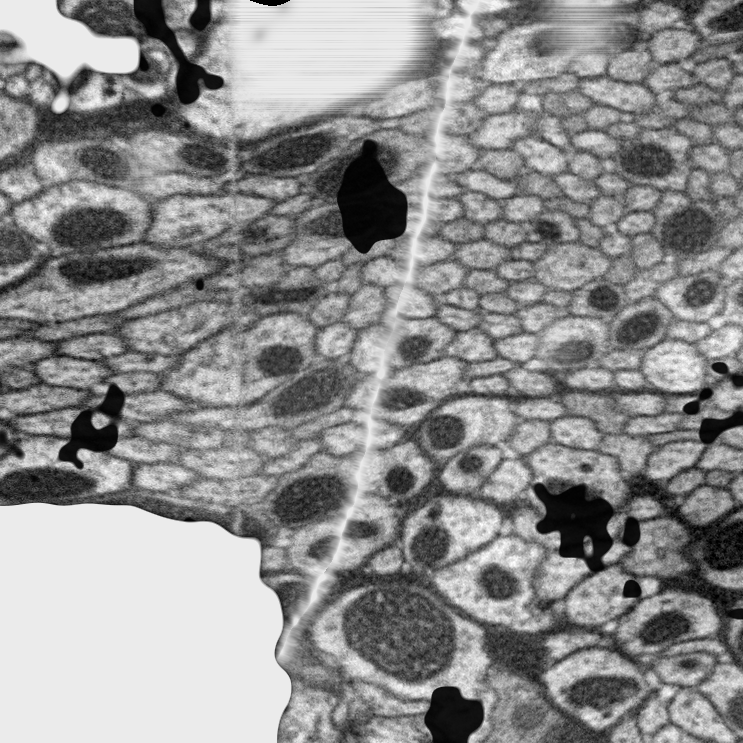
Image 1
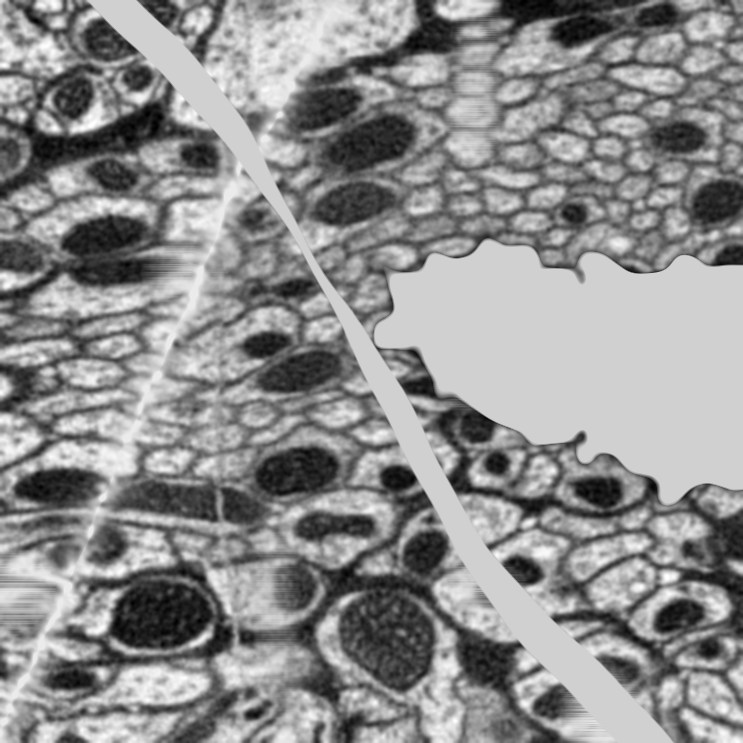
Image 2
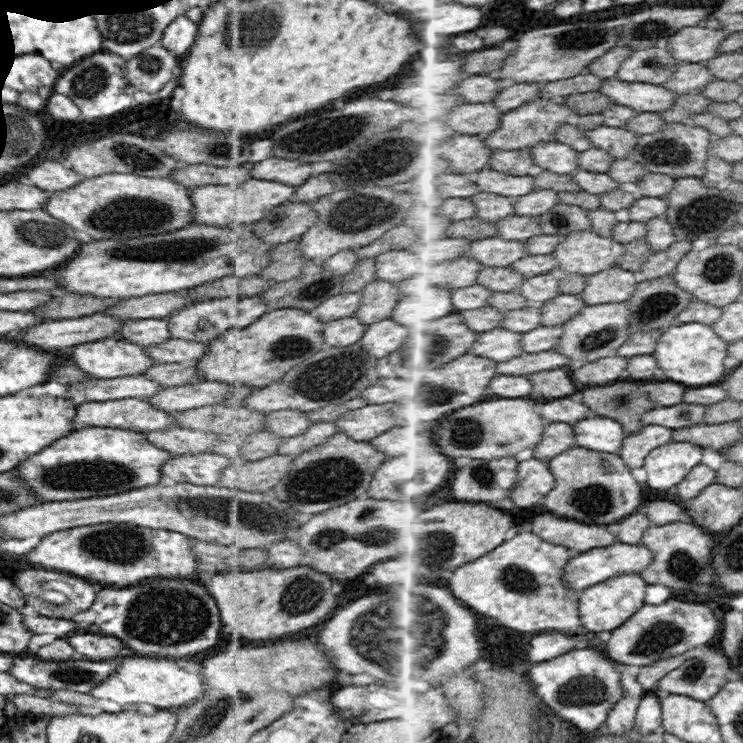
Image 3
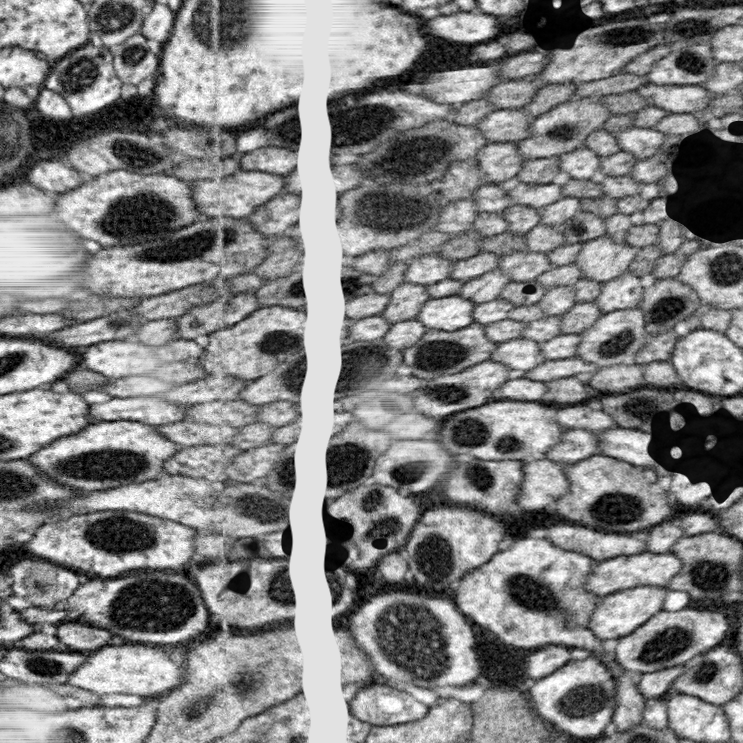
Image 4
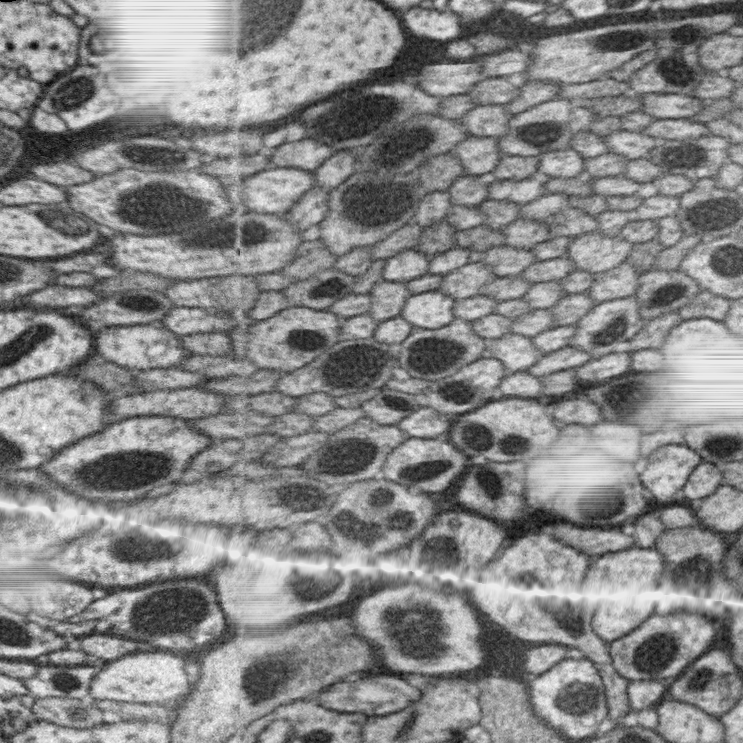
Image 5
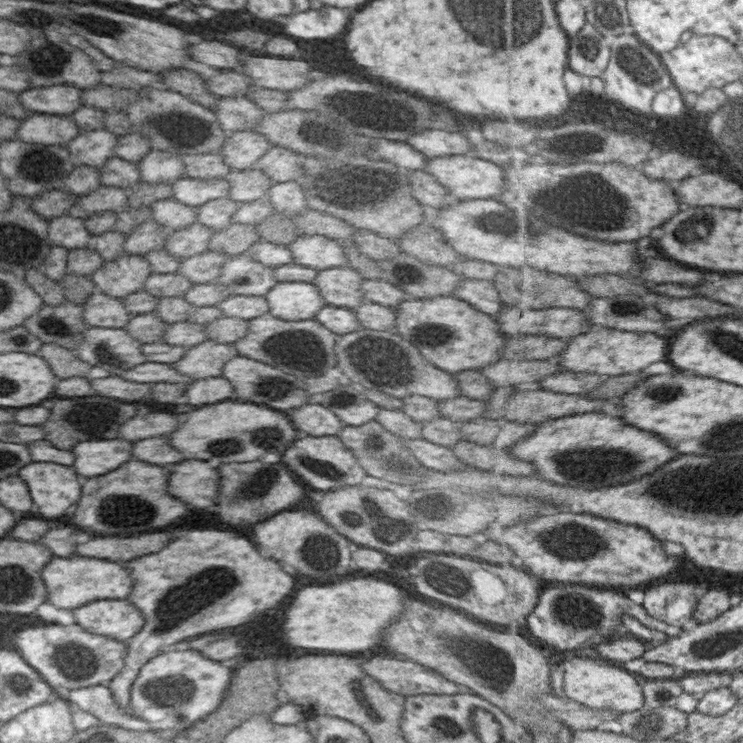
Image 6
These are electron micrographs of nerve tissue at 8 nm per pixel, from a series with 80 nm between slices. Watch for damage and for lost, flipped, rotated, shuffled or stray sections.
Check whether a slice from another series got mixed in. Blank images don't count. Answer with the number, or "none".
none

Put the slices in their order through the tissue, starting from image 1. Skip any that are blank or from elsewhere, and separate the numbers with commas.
1, 2, 3, 4, 5, 6

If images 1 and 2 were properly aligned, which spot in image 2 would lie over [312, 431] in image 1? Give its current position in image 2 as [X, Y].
[286, 408]

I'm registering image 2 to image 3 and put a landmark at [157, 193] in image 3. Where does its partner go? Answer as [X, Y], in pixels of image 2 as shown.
[142, 210]

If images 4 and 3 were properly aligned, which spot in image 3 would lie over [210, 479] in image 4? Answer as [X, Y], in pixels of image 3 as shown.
[224, 489]

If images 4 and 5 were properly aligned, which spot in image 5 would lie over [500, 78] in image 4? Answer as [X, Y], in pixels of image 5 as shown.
[470, 76]

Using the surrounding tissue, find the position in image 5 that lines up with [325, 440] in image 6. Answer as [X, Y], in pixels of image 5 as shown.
[429, 441]

